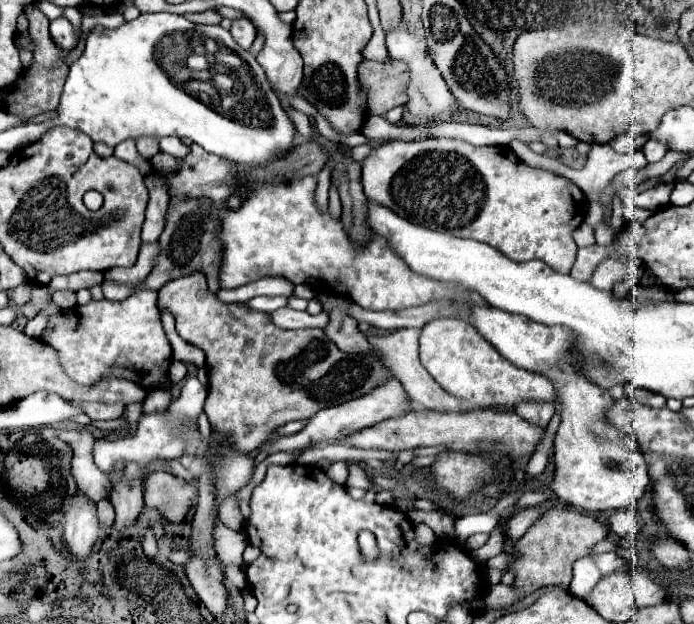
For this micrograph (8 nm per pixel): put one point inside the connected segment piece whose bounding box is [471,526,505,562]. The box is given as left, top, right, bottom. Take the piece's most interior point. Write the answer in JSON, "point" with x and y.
{"point":[496,540]}

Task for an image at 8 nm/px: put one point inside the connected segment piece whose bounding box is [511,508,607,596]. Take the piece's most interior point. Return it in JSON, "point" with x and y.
{"point":[537,564]}

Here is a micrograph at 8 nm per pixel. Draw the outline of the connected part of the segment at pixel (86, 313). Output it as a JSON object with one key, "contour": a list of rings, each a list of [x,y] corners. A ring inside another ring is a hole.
{"contour":[[[141,242],[137,262],[133,266],[116,267],[104,272],[104,280],[135,286],[135,292],[127,300],[92,300],[89,304],[73,306],[69,310],[59,308],[49,316],[47,330],[41,338],[57,350],[59,364],[71,380],[83,386],[93,386],[99,380],[125,378],[145,390],[155,390],[169,380],[167,372],[173,354],[161,324],[157,292],[140,287],[155,266],[155,254],[159,254],[159,242]]]}

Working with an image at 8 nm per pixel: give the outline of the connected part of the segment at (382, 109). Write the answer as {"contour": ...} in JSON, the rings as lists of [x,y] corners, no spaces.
{"contour":[[[365,60],[359,66],[359,78],[363,82],[363,90],[367,92],[367,112],[383,116],[393,106],[407,102],[407,64],[403,60],[393,62],[373,62]]]}

